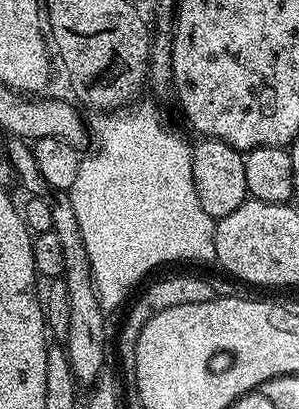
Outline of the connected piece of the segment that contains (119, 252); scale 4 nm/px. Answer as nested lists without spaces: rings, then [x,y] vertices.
[[[134,103],[120,110],[110,111],[108,114],[97,114],[91,120],[91,140],[97,143],[97,149],[90,156],[86,155],[79,166],[79,174],[75,178],[72,188],[68,189],[71,204],[75,208],[75,216],[79,222],[80,233],[83,238],[83,245],[86,246],[87,257],[90,258],[91,274],[94,275],[94,286],[97,291],[98,302],[102,308],[110,310],[117,308],[125,299],[130,299],[129,291],[148,274],[152,268],[157,268],[160,264],[169,264],[172,260],[210,260],[216,261],[215,238],[213,229],[215,221],[212,216],[199,206],[199,198],[195,194],[195,182],[193,181],[193,148],[177,132],[172,132],[165,125],[165,120],[161,117],[161,112],[153,104]]]

